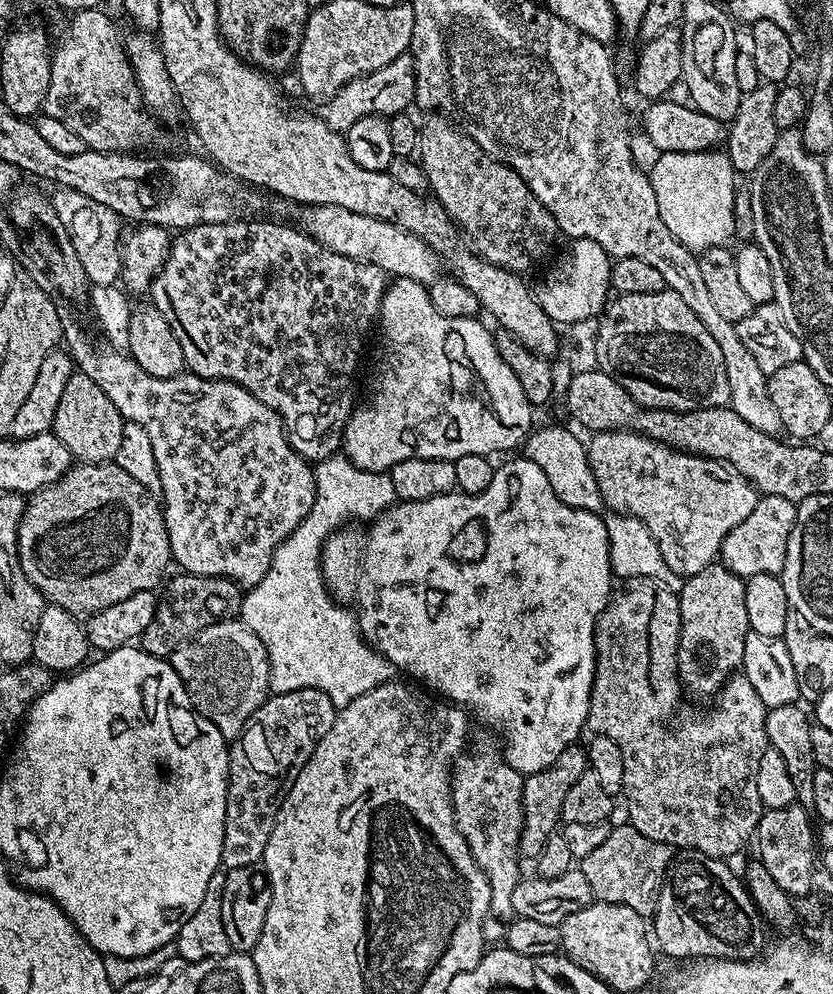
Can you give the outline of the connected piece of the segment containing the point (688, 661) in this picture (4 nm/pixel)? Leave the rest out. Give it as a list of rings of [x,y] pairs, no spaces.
[[[713,562],[698,574],[687,577],[678,595],[680,683],[687,691],[689,688],[692,692],[719,693],[728,683],[730,674],[735,673],[744,663],[744,647],[750,631],[746,618],[744,580],[725,568],[723,563]]]

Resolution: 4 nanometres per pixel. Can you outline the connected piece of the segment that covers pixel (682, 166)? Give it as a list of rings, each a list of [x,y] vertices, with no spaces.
[[[673,150],[661,152],[652,164],[650,179],[654,186],[654,198],[658,198],[658,214],[666,222],[666,230],[678,238],[687,248],[703,250],[722,248],[729,243],[728,239],[736,236],[735,198],[738,193],[738,174],[724,150]]]

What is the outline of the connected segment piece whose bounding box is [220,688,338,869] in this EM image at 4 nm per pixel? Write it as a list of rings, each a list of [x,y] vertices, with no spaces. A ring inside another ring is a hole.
[[[290,690],[269,695],[258,710],[246,722],[244,731],[231,745],[228,754],[228,801],[226,802],[226,822],[222,838],[220,859],[225,869],[251,868],[264,859],[264,851],[270,842],[272,827],[276,825],[276,815],[288,793],[288,783],[306,766],[310,754],[326,738],[326,730],[334,726],[338,709],[322,690]]]

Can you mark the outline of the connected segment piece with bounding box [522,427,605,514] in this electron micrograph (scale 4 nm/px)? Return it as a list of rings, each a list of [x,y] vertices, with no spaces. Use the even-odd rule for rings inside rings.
[[[539,428],[525,439],[522,445],[523,455],[543,470],[550,486],[554,486],[554,494],[558,494],[558,498],[562,498],[566,506],[597,514],[603,513],[604,499],[588,461],[585,441],[580,441],[568,428]]]

